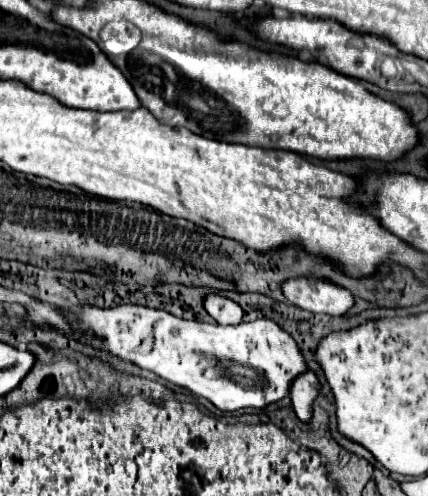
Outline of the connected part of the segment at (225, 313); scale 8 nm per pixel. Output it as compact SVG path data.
M214 292L206 294L204 308L218 324L238 324L238 322L242 322L240 304L230 300L230 298L224 298L220 294L214 294Z

